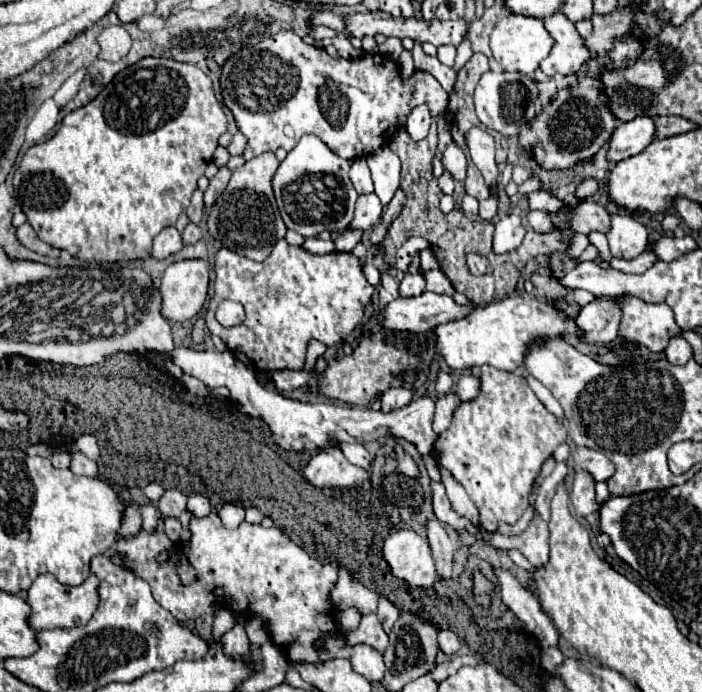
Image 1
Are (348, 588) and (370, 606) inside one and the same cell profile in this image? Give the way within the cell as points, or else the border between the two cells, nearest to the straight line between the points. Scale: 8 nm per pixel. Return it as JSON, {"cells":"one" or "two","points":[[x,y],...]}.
{"cells":"one","points":[[358,597]]}

